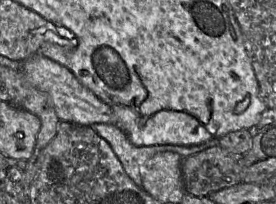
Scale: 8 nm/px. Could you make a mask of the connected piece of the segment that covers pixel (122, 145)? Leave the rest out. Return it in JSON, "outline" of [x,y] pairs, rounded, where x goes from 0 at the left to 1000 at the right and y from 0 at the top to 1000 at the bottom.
{"outline":[[[344,603],[326,623],[391,696],[391,706],[435,784],[460,858],[500,912],[511,912],[511,819],[565,750],[616,740],[652,760],[663,779],[768,716],[793,711],[790,681],[768,681],[736,706],[707,716],[489,716],[464,681],[460,662],[417,608]]]}

